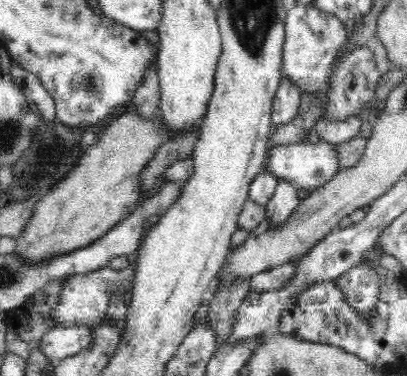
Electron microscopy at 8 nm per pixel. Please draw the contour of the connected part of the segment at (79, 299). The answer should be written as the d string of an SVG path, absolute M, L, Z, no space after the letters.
M132 265L121 270L113 270L106 266L87 273L70 276L64 284L63 292L58 296L58 304L52 312L56 326L81 324L94 326L105 316L110 296L122 296L134 287L136 272Z

